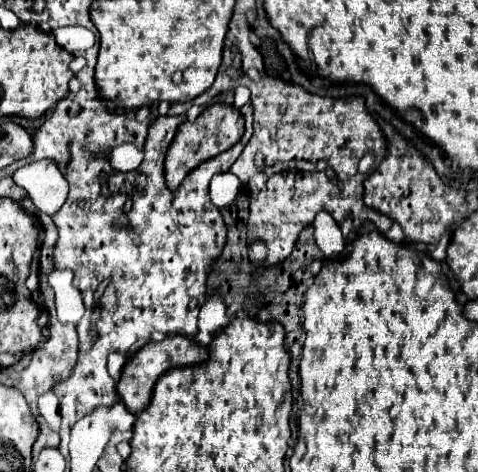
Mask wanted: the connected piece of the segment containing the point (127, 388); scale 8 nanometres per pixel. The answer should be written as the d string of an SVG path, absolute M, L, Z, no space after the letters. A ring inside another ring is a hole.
M170 335L170 337L164 337L162 341L150 341L146 343L142 349L138 349L130 359L128 363L124 365L122 369L122 375L116 383L116 393L118 393L118 399L126 405L126 409L130 413L140 413L148 403L150 403L150 397L152 397L152 387L154 383L158 381L158 377L168 371L168 369L174 369L174 367L184 367L184 365L194 365L194 363L200 363L208 357L208 351L206 347L198 347L198 343L190 337L184 337L184 335Z

